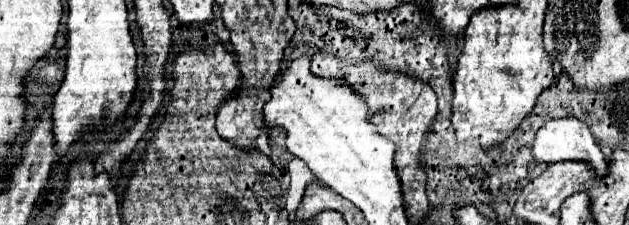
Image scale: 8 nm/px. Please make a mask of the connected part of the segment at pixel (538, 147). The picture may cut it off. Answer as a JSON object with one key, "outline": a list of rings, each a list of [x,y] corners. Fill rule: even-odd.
{"outline":[[[558,118],[552,120],[548,124],[544,124],[534,140],[532,146],[532,154],[536,160],[542,162],[560,162],[560,160],[584,160],[586,164],[590,164],[590,168],[594,168],[596,176],[604,176],[608,172],[608,162],[600,150],[600,146],[596,144],[592,132],[588,130],[588,126],[576,118]]]}

